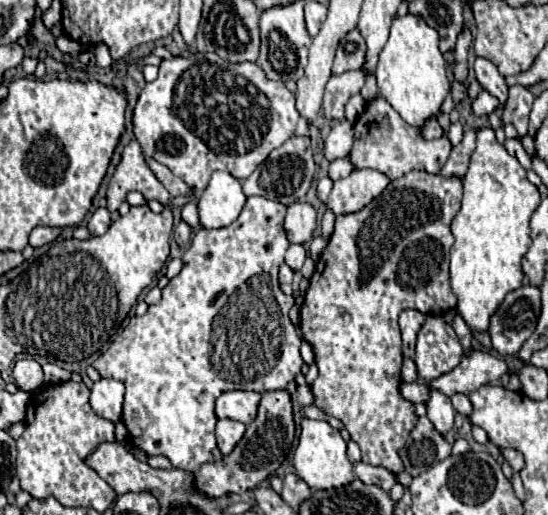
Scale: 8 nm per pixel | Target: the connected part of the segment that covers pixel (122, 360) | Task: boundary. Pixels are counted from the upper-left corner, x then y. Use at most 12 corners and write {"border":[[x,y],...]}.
{"border":[[250,196],[92,362],[142,454],[214,460],[214,402],[300,372],[286,206]]}

